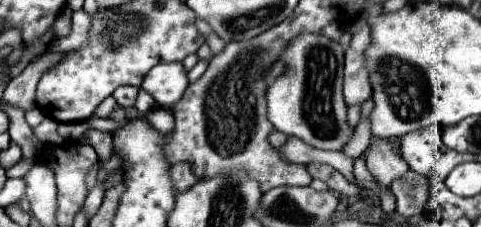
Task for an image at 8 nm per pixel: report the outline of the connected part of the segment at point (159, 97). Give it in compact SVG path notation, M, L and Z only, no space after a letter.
M171 62L171 64L159 64L149 74L145 76L141 88L149 92L157 104L161 106L171 106L181 100L185 88L187 88L187 72L183 70L181 62Z

